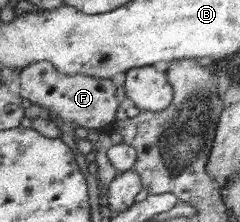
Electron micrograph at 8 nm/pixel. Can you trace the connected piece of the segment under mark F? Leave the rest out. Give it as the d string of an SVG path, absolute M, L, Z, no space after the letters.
M47 61L37 62L24 68L20 74L20 95L26 103L35 103L51 111L51 118L60 119L65 125L87 128L90 131L98 130L117 122L117 108L120 102L117 100L117 84L107 79L97 79L91 76L77 74L68 76L56 70L56 67Z

